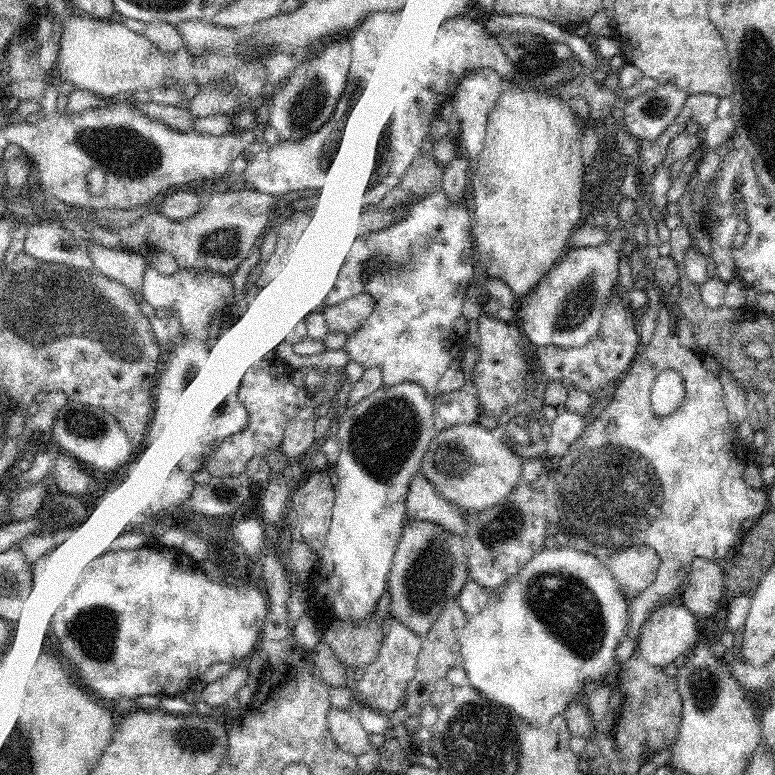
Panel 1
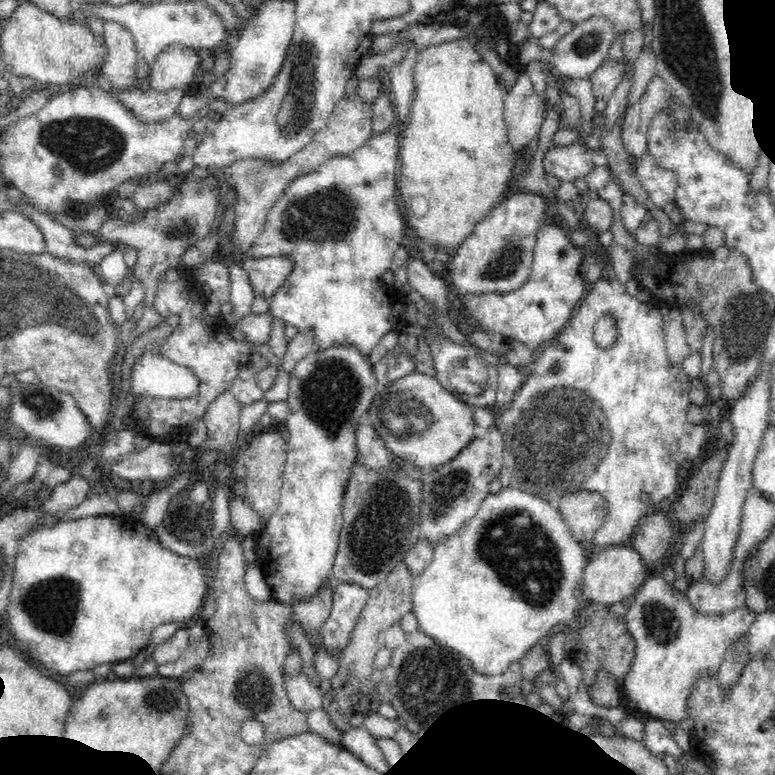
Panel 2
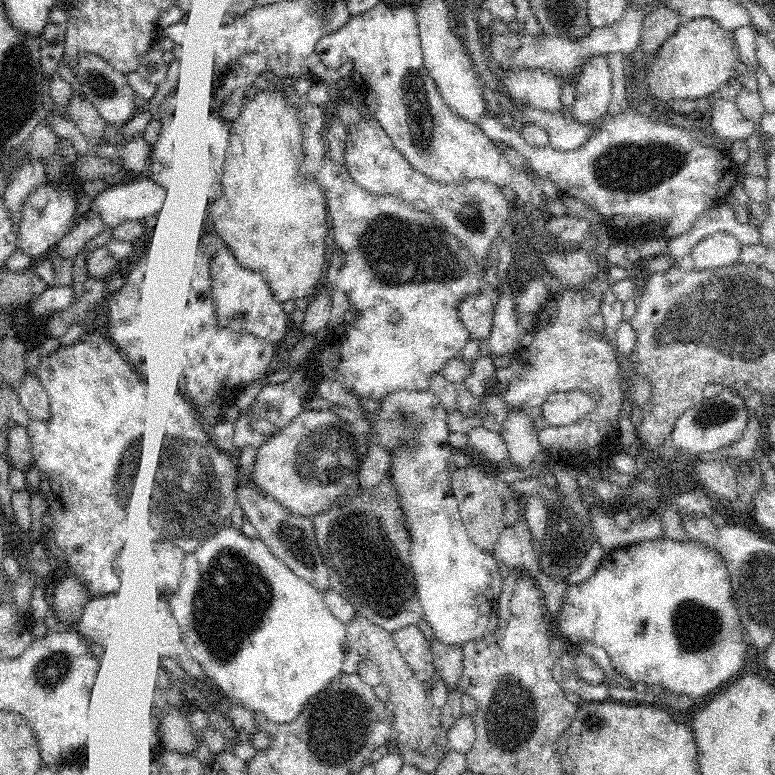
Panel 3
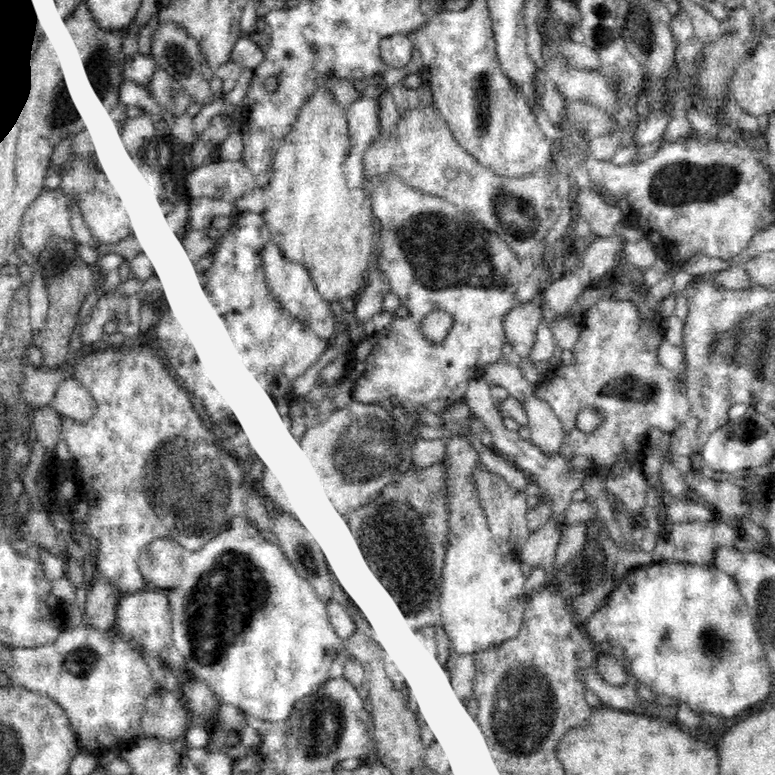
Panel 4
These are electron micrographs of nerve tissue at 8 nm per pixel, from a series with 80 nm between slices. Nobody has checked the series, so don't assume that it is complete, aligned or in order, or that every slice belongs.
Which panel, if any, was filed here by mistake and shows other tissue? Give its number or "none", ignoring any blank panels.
none

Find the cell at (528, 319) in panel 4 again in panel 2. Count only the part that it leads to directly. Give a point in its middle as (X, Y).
(266, 275)

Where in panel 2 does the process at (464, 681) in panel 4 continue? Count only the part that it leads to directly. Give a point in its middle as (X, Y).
(311, 616)

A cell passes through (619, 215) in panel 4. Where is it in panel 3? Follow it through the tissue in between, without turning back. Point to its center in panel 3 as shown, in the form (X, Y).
(389, 68)

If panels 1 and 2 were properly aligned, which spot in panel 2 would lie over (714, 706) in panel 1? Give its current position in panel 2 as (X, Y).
(672, 645)

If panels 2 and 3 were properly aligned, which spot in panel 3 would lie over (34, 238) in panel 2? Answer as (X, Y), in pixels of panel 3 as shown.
(696, 258)

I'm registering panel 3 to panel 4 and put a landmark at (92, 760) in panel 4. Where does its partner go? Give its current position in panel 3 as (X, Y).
(64, 763)

